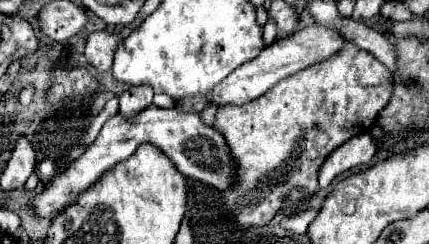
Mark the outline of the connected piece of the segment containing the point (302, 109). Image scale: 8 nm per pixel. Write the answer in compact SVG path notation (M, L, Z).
M347 41L339 53L327 57L321 63L311 65L311 69L303 69L279 81L273 89L263 93L263 97L249 101L247 105L219 107L213 127L223 133L239 169L235 187L225 193L229 217L235 219L237 225L259 227L271 221L275 213L279 213L283 195L287 195L293 187L305 189L307 195L317 193L319 189L317 171L321 163L333 149L349 141L353 135L369 131L375 123L377 113L387 105L389 97L391 97L391 71L375 57L371 57L371 53Z

